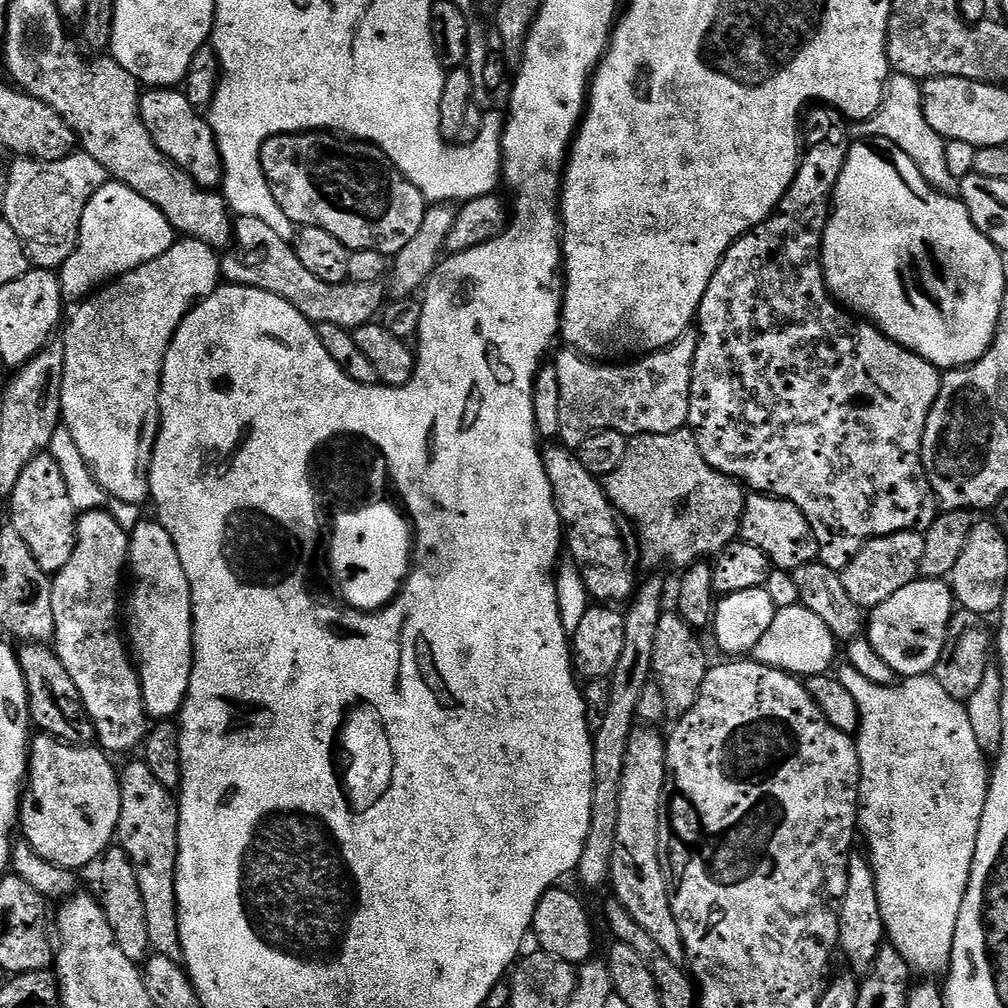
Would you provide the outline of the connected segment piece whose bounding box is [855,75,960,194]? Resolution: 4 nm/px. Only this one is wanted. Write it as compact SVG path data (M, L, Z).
M893 75L884 93L884 102L869 120L855 125L856 136L889 140L902 149L922 170L922 178L938 192L956 194L960 190L960 180L950 174L948 165L948 145L945 138L935 132L924 113L924 90L921 81L909 76Z

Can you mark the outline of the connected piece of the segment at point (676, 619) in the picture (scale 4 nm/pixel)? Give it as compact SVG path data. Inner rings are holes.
M671 610L662 614L654 641L653 675L665 694L666 715L672 720L680 719L694 706L710 667L698 636L699 633L679 613Z

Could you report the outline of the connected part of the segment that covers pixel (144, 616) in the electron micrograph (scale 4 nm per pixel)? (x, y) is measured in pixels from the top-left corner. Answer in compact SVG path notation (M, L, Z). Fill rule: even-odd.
M141 522L130 532L130 584L132 580L132 593L126 596L126 640L130 645L131 655L140 674L140 685L142 686L142 696L144 705L149 717L156 722L168 722L179 717L180 708L184 705L184 699L190 686L190 674L192 673L192 587L186 578L186 570L182 566L182 558L178 556L176 544L170 538L170 534L158 522Z

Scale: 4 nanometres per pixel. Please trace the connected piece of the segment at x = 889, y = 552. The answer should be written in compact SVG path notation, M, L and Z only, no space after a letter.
M920 530L895 532L870 540L850 561L842 573L847 594L863 610L877 608L890 594L898 594L902 586L910 586L920 576L923 555L926 554L925 533Z

